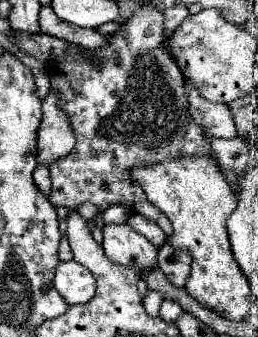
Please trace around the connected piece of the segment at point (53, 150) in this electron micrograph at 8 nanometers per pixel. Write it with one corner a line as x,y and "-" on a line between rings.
49,92
49,96
43,100
43,120
37,132
37,164
49,168
59,158
65,158
73,150
73,146
75,146
75,136
71,132
71,126
65,114
57,108
57,94

